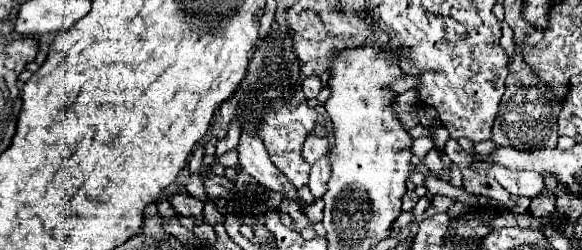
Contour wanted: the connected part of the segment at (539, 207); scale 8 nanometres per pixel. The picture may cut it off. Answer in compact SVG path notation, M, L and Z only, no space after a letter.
M543 176L546 184L546 190L542 196L538 196L531 200L528 213L535 218L547 217L556 208L556 195L555 190L558 183L552 176Z

